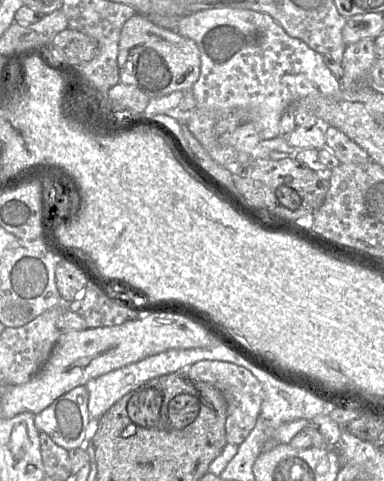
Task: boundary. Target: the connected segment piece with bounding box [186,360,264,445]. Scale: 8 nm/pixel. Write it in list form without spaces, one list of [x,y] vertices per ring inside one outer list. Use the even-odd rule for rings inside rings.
[[[202,360],[186,370],[193,378],[209,383],[221,391],[227,403],[226,438],[240,445],[254,428],[260,414],[264,392],[260,381],[246,368],[218,360]]]

